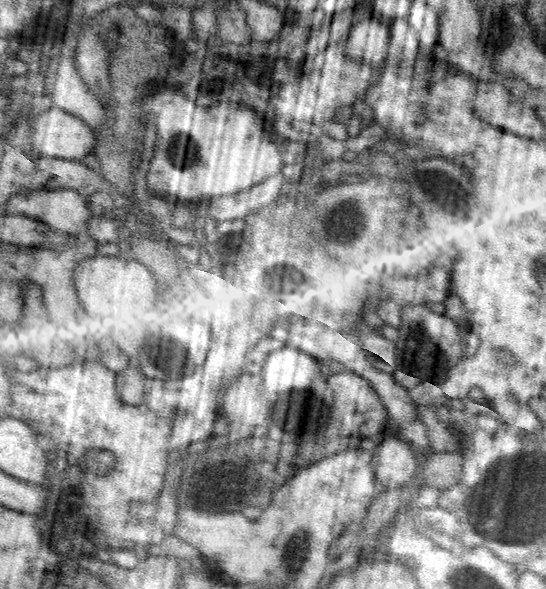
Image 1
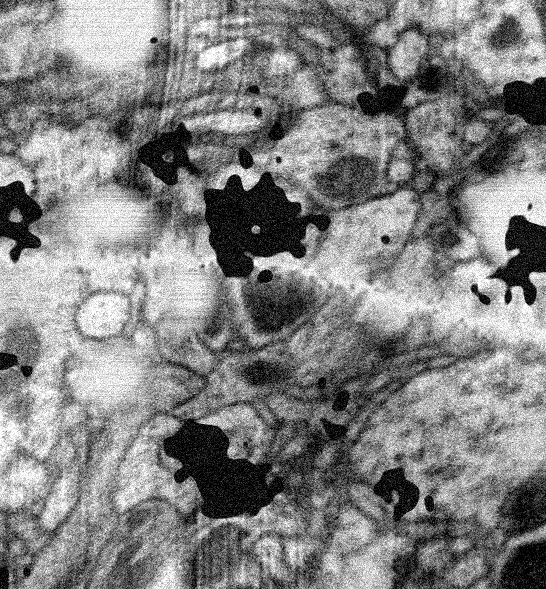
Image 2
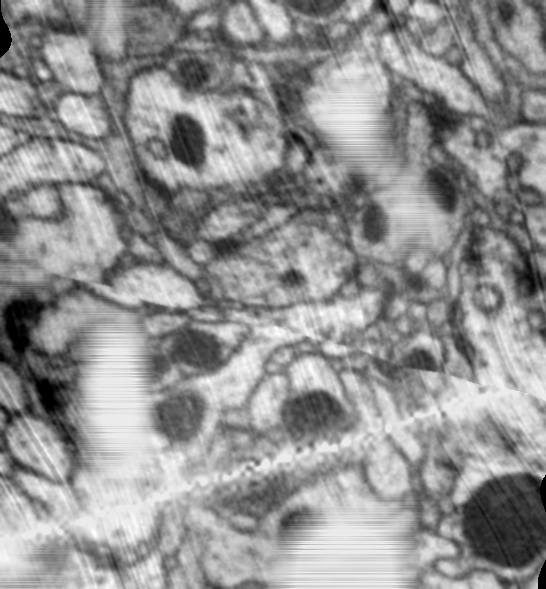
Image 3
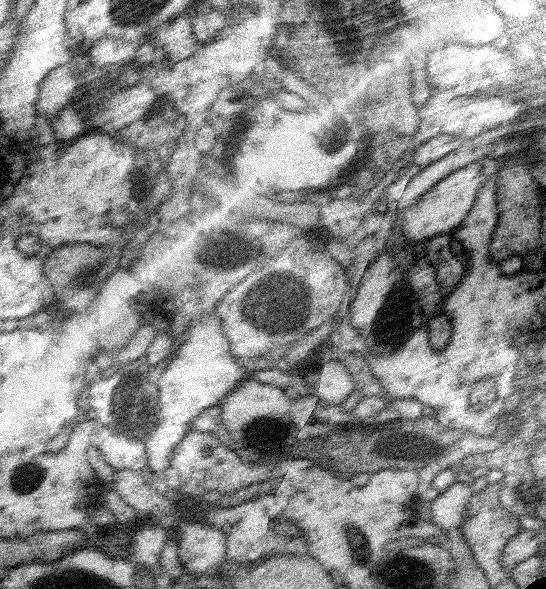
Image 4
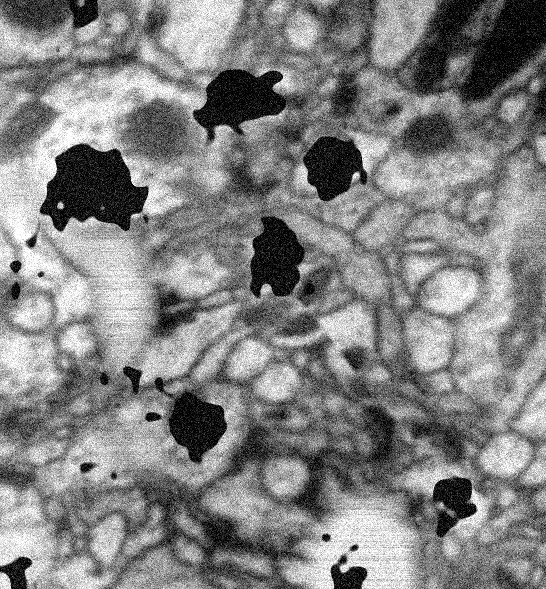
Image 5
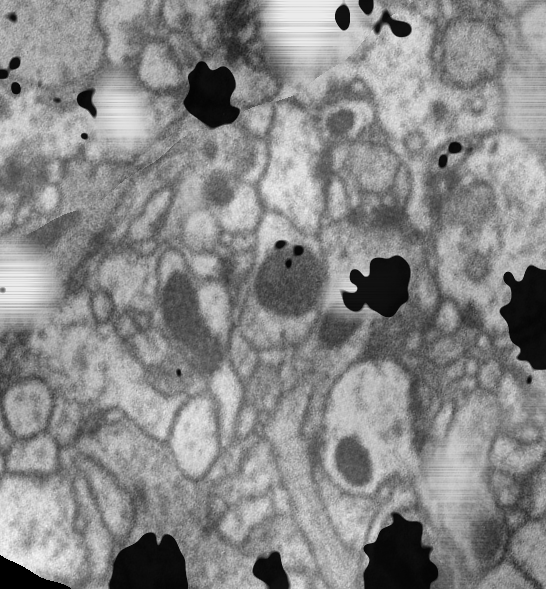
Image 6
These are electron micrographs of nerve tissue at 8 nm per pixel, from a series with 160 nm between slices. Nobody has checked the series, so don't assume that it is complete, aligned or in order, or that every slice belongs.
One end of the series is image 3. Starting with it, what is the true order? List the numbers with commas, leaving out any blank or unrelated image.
3, 1, 4, 6, 2, 5

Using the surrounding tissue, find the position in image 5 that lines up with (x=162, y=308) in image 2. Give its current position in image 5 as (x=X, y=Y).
(x=374, y=290)

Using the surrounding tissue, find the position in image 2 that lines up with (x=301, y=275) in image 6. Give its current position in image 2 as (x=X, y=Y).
(x=286, y=308)

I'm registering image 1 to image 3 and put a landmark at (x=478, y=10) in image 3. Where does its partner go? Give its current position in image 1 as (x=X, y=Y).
(x=472, y=10)

